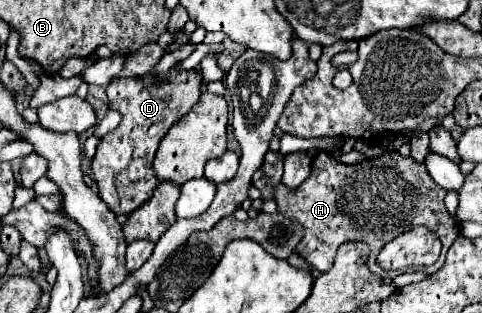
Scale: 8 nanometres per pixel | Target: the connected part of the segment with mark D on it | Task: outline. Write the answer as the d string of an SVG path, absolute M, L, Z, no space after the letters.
M170 67L164 75L158 77L152 77L152 73L138 77L118 77L108 85L108 105L112 111L122 115L122 121L114 131L100 139L92 159L92 177L98 183L102 201L110 207L112 213L128 215L150 199L160 183L152 169L158 143L168 133L168 129L194 107L202 95L200 87L200 69L184 71L178 67Z

